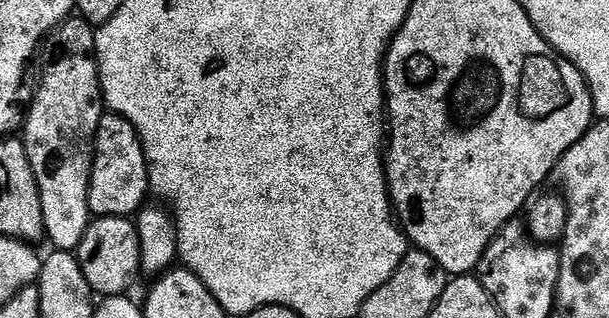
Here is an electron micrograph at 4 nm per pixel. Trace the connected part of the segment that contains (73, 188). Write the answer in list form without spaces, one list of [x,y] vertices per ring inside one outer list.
[[[70,17],[56,28],[55,36],[57,35],[57,43],[65,50],[65,56],[62,59],[57,59],[45,71],[45,76],[41,79],[41,88],[37,91],[37,100],[33,103],[33,108],[28,108],[27,114],[23,119],[23,142],[27,149],[27,155],[31,161],[31,167],[35,173],[35,181],[39,185],[39,197],[43,205],[43,221],[45,222],[45,233],[48,242],[53,242],[52,245],[58,251],[72,251],[76,252],[77,246],[83,241],[83,237],[87,233],[89,224],[91,222],[91,212],[89,209],[89,182],[91,181],[91,173],[93,172],[93,153],[95,150],[95,140],[97,138],[97,131],[101,128],[101,117],[103,114],[103,92],[101,90],[101,72],[97,69],[97,60],[93,54],[95,48],[93,46],[93,37],[95,31],[92,26],[84,18]]]

